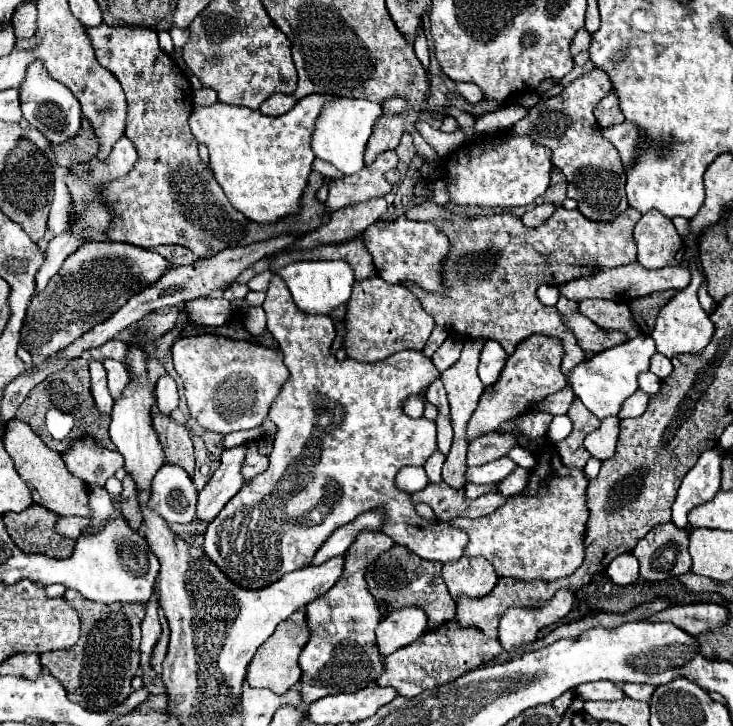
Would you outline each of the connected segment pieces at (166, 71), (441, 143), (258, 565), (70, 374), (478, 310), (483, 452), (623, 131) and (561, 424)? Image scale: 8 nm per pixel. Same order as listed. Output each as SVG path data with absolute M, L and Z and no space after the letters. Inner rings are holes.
M107 24L85 28L85 32L91 38L97 62L121 82L121 88L129 104L125 136L129 136L129 140L133 142L137 150L137 162L133 170L125 178L117 182L109 182L105 188L105 202L113 210L113 224L111 224L113 228L107 232L109 240L121 240L125 244L133 244L145 250L151 250L161 244L179 244L179 246L189 248L199 258L209 258L217 254L219 250L225 250L231 246L249 246L253 242L269 240L281 234L303 236L307 232L317 230L323 224L325 204L317 200L317 192L323 186L325 178L319 172L313 172L309 176L309 186L303 196L301 212L297 216L283 218L277 224L255 224L231 206L221 186L213 180L211 168L201 162L199 152L197 152L197 140L193 138L189 130L187 120L193 110L193 92L191 92L189 80L185 78L181 68L173 64L173 60L165 52L161 52L157 32L149 28L107 26Z
M419 120L415 126L417 126L419 134L425 138L425 142L427 142L441 158L445 158L445 154L449 154L455 146L461 146L461 142L465 140L465 134L463 134L461 128L457 130L457 134L455 134L455 132L453 132L453 134L441 134L441 130L431 128L425 120Z
M273 276L269 288L267 288L267 298L263 302L263 310L267 314L267 330L273 334L273 338L279 342L279 348L283 350L285 354L285 366L289 368L291 376L289 380L283 384L279 396L273 400L271 404L271 410L269 410L269 420L275 422L277 426L277 434L275 434L275 446L273 446L273 454L269 456L269 468L261 474L261 476L253 476L253 480L249 480L247 484L243 484L243 488L229 500L229 504L217 514L217 518L209 524L207 532L205 532L205 552L207 556L239 586L243 588L261 588L261 586L269 586L273 582L277 582L277 578L281 578L283 574L287 572L293 572L293 570L299 570L299 568L305 568L311 564L311 558L315 556L317 548L333 534L333 530L337 530L339 526L345 526L347 522L355 520L359 514L363 512L369 512L369 510L383 510L386 515L386 523L381 531L393 539L393 542L399 546L405 546L409 548L413 554L417 554L419 558L423 560L431 560L431 562L455 562L463 556L465 552L465 546L469 542L469 536L461 530L461 528L451 528L451 525L447 522L439 520L426 520L420 517L411 502L411 495L405 493L397 486L395 486L395 474L399 472L399 468L403 466L423 466L425 460L437 450L437 442L435 442L435 422L427 420L427 418L419 418L419 420L413 420L409 416L403 414L403 400L409 396L409 394L421 394L423 388L427 388L435 378L437 378L437 370L433 366L433 362L429 358L423 356L423 352L417 352L417 350L405 350L405 352L397 352L381 362L371 362L371 364L363 364L363 362L357 362L357 360L343 360L343 362L337 362L337 358L329 352L333 340L335 340L335 326L333 326L333 320L327 318L327 316L311 316L311 314L303 314L295 304L293 304L293 298L285 286L285 282L281 282L279 276ZM317 440L319 442L319 450L313 454L313 460L311 460L311 442Z
M77 358L67 362L67 366L59 372L49 374L39 386L35 386L25 402L17 410L17 418L31 426L31 430L43 438L43 442L57 450L65 452L69 444L83 436L93 436L103 448L115 450L109 438L109 414L101 414L93 402L91 386L89 386L89 362L85 358Z
M419 180L413 188L415 196L425 196L427 200L419 206L413 206L407 210L409 220L421 220L421 222L433 222L441 230L445 230L445 236L451 242L451 252L445 262L445 284L449 286L449 294L441 298L439 294L427 294L419 286L411 282L403 282L417 298L421 300L423 308L435 318L435 324L445 326L445 330L457 334L457 336L467 336L467 338L489 338L497 340L507 354L513 354L517 344L525 340L531 334L545 334L545 336L557 336L563 340L565 356L563 356L563 372L565 376L569 374L571 368L581 364L585 360L585 352L577 346L577 340L573 332L561 322L561 314L553 306L543 306L537 300L535 290L541 284L551 284L551 286L561 286L567 280L575 278L589 278L597 270L603 268L615 268L615 266L625 266L635 262L635 238L633 238L633 228L641 214L635 208L627 208L621 216L617 216L615 222L591 222L583 218L579 210L565 210L557 208L547 222L543 222L537 228L527 228L521 224L521 220L509 212L503 214L491 214L491 216L465 216L465 214L453 214L451 210L435 204L431 184L425 180Z
M489 432L485 436L479 436L469 442L467 452L467 466L481 466L487 462L493 462L501 456L507 456L507 452L517 446L517 438L511 434L499 434Z
M621 122L617 126L609 126L601 130L603 138L609 140L623 162L623 166L631 166L637 158L637 150L641 148L641 132L633 122Z
M555 416L551 426L549 426L549 432L547 436L553 440L553 442L559 442L563 440L567 434L571 432L571 420L567 416Z

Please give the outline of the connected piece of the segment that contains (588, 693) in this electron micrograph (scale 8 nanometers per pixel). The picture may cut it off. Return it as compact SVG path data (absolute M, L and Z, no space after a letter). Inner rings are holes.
M587 682L575 688L577 698L583 700L619 700L625 698L623 690L613 682Z

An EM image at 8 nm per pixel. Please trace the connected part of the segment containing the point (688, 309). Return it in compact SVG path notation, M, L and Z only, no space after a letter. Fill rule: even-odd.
M691 262L689 264L689 270L691 270L691 284L683 290L679 290L659 312L657 316L657 324L651 332L651 338L655 340L657 344L657 352L665 354L667 358L673 358L677 354L685 354L685 352L691 352L691 354L697 354L701 352L709 342L711 342L711 336L713 336L713 322L709 320L709 314L701 308L699 300L697 300L697 290L701 286L701 280L703 280L703 274L697 270L697 264Z

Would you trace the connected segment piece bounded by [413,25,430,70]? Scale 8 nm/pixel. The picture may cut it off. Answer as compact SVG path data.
M422 25L419 27L418 36L413 46L417 58L419 59L423 67L426 70L429 70L430 66L429 47Z

